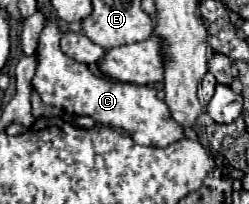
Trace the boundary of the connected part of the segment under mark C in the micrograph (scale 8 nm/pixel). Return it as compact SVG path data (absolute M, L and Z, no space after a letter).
M46 17L44 29L40 33L38 49L36 49L36 75L32 79L32 89L40 95L46 105L64 109L70 115L88 115L98 125L122 129L126 131L138 145L166 147L184 137L182 127L170 117L170 111L164 101L156 97L156 89L152 85L136 85L122 83L104 75L94 73L88 65L74 61L60 49L62 31L56 19Z

